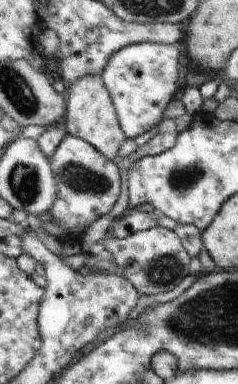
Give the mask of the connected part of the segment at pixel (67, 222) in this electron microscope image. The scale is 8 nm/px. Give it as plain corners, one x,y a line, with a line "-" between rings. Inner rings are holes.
66,136
52,154
50,163
56,180
56,201
48,212
53,220
69,229
78,228
80,233
71,238
78,241
84,230
101,215
105,215
119,195
119,169
108,161
94,146
82,138

